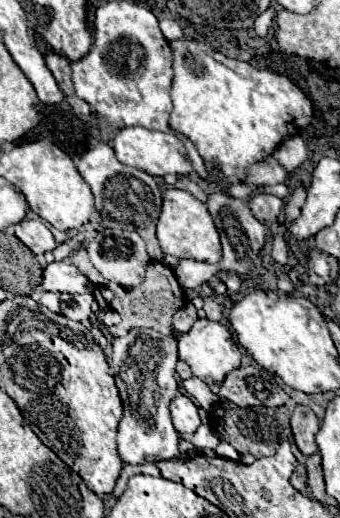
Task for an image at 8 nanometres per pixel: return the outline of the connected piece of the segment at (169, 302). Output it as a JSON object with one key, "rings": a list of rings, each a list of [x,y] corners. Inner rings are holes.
{"rings":[[[151,261],[147,267],[147,275],[145,281],[141,283],[141,287],[135,287],[133,291],[125,291],[123,287],[117,287],[117,283],[105,283],[105,287],[111,289],[113,293],[113,301],[109,303],[109,307],[113,311],[117,311],[121,315],[121,325],[117,327],[121,333],[127,333],[129,329],[155,329],[163,335],[173,335],[173,315],[177,309],[181,309],[187,303],[185,297],[185,289],[179,285],[175,273],[171,267],[165,267],[159,261]]]}

